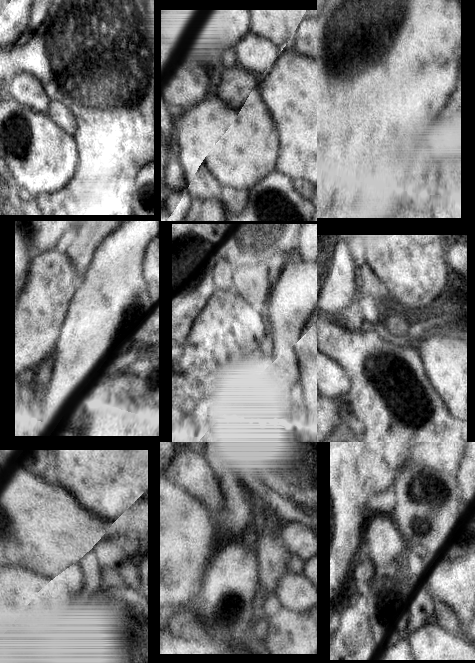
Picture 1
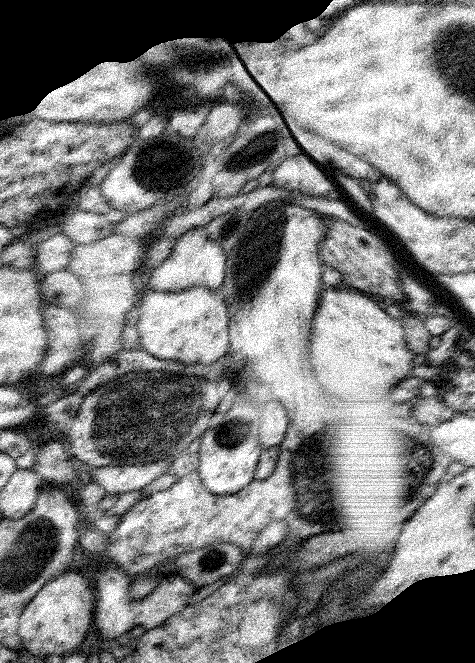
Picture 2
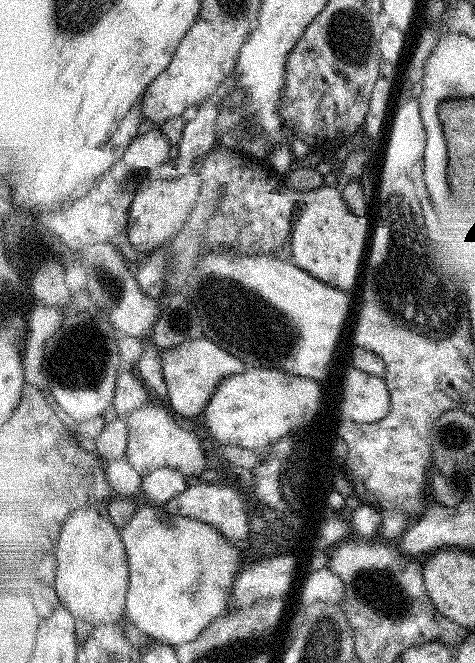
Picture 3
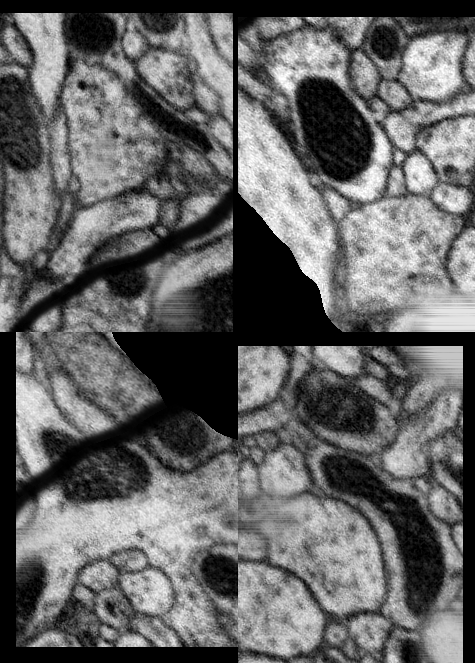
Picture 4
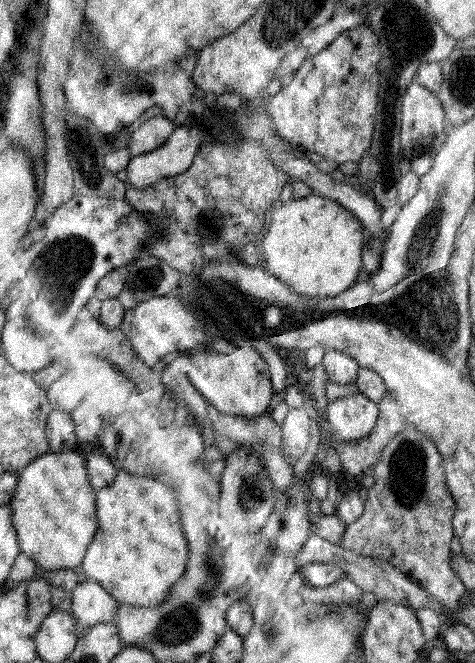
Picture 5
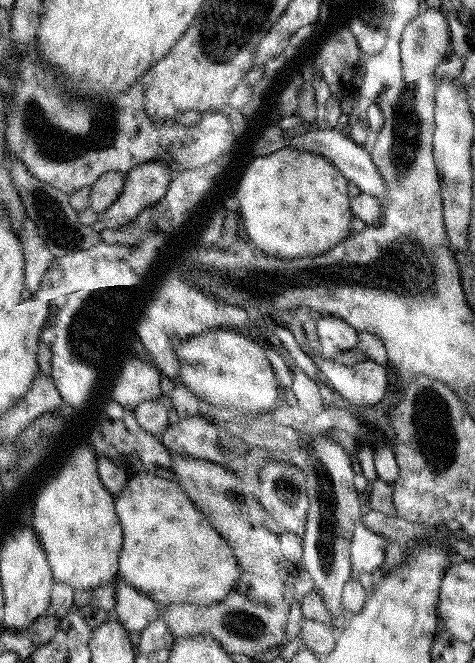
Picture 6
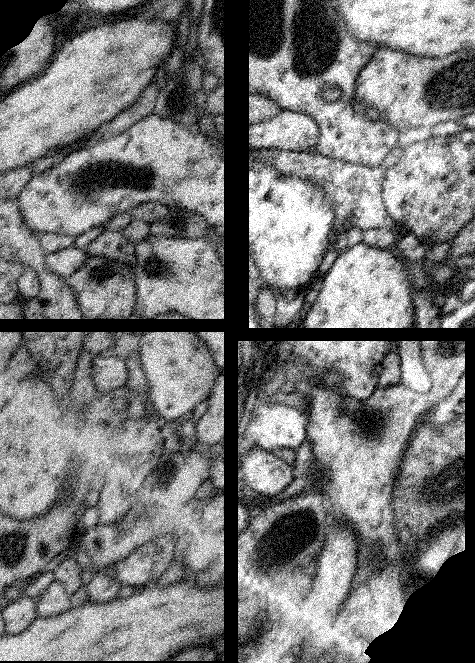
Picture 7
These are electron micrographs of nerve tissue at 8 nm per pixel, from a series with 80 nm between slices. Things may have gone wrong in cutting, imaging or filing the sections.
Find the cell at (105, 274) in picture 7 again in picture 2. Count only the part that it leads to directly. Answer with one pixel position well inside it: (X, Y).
(103, 268)

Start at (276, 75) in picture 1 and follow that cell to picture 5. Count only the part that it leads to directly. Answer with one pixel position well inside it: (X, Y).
(140, 555)

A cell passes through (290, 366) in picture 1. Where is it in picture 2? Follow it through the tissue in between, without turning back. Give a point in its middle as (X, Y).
(473, 440)

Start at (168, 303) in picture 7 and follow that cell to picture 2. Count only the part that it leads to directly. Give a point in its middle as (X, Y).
(190, 263)

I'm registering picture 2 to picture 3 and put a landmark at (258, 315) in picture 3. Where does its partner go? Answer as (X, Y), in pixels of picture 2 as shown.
(264, 275)

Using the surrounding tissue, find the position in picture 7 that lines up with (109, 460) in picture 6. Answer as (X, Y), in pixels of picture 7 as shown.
(27, 349)

